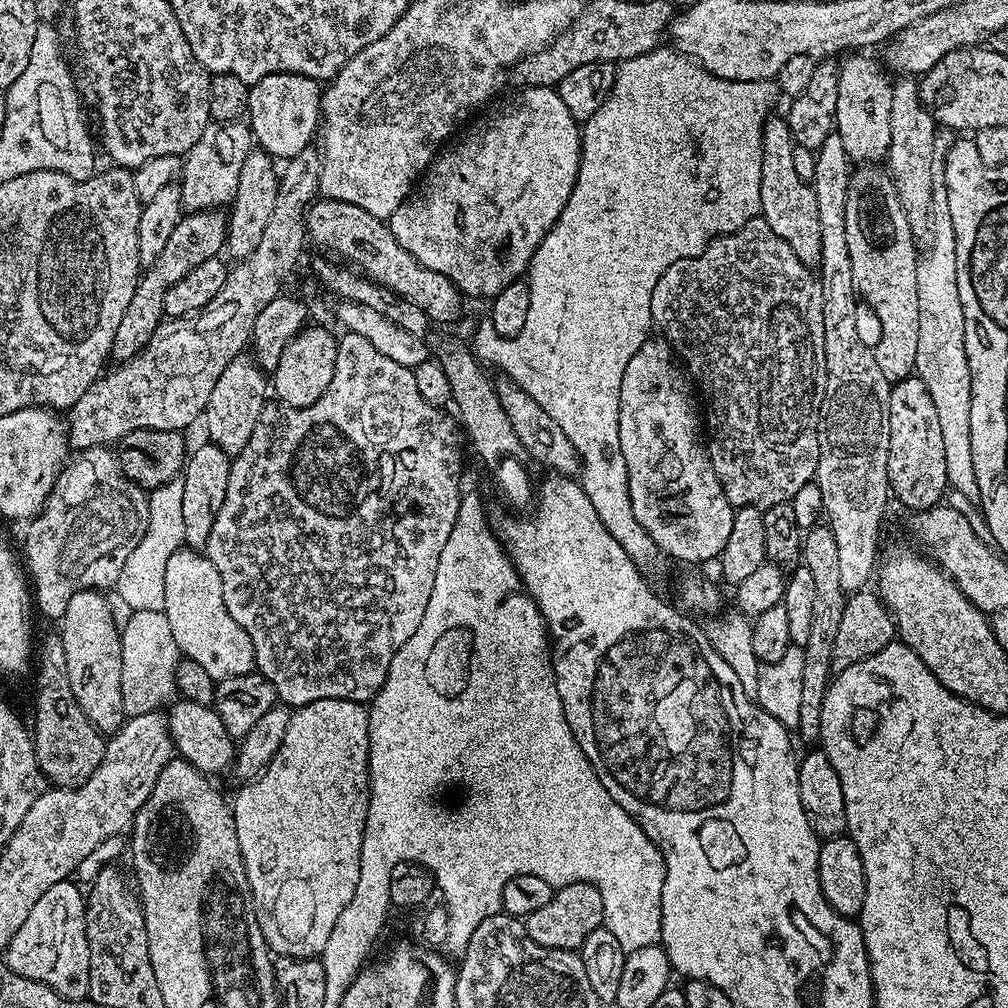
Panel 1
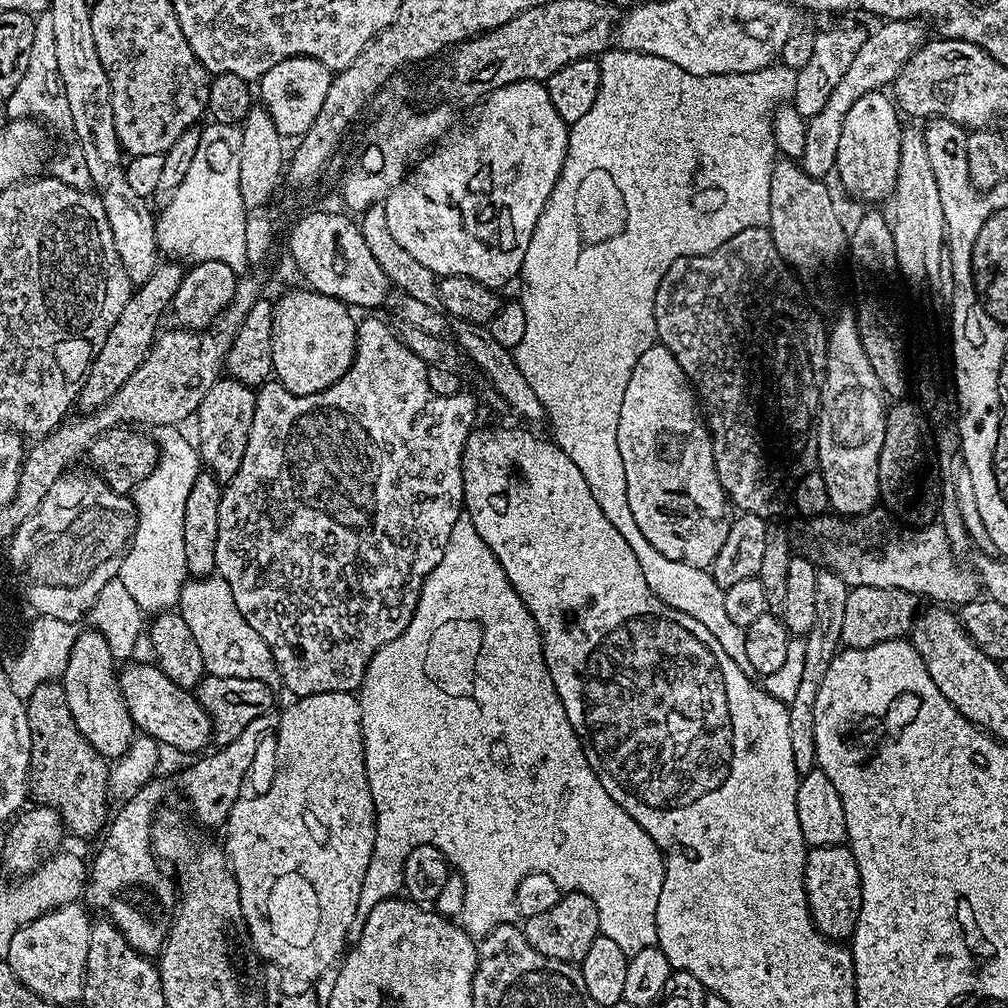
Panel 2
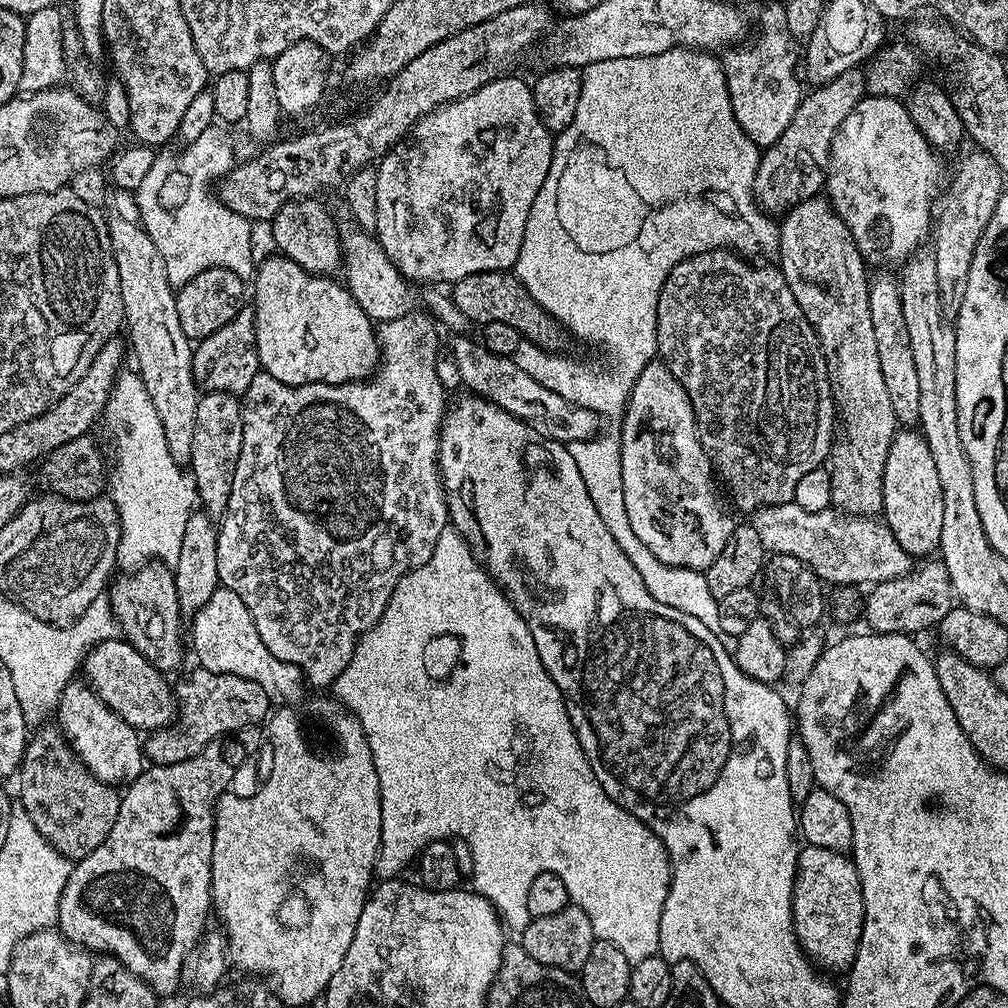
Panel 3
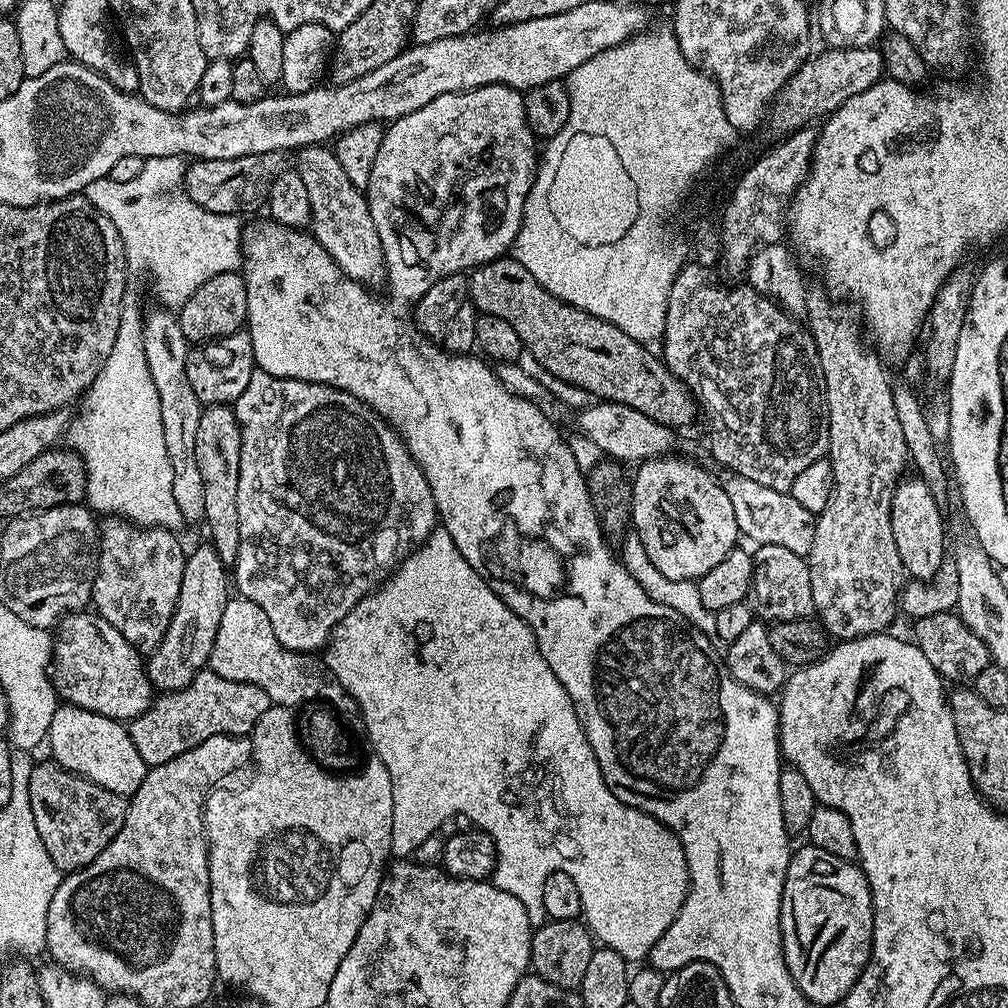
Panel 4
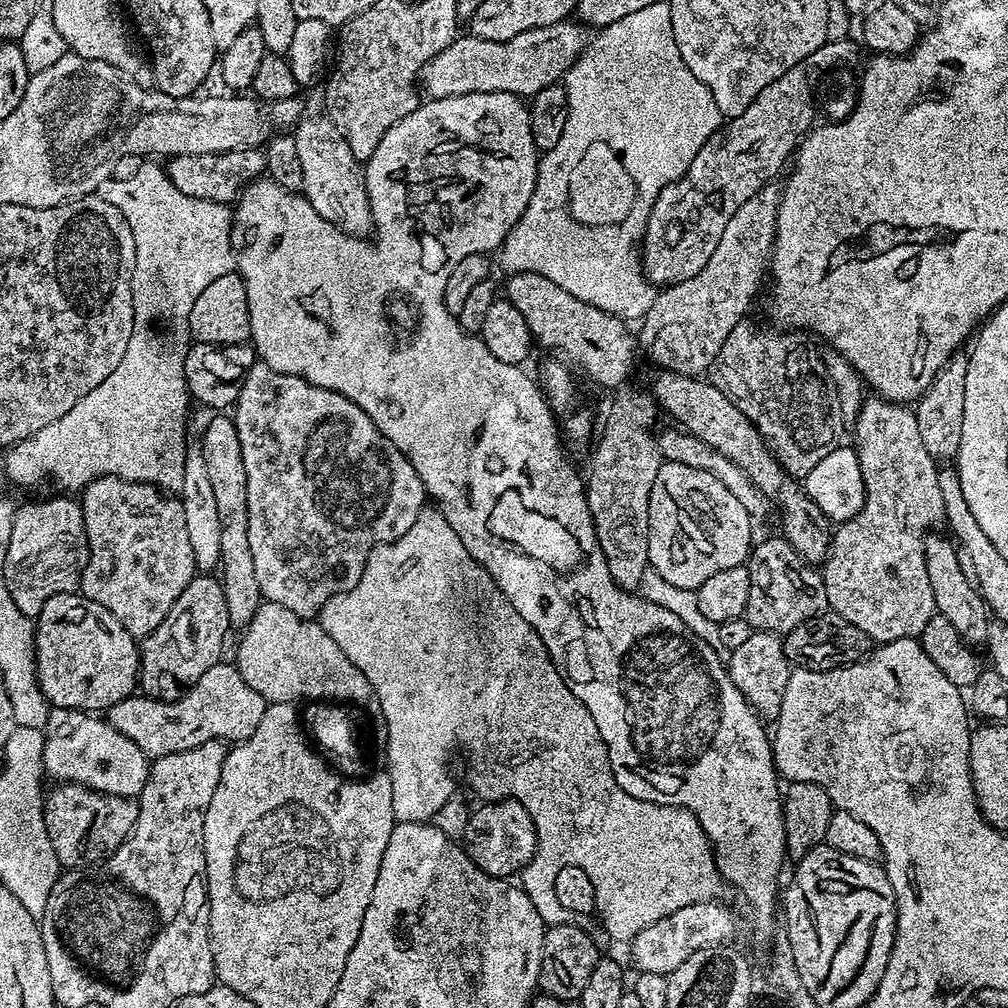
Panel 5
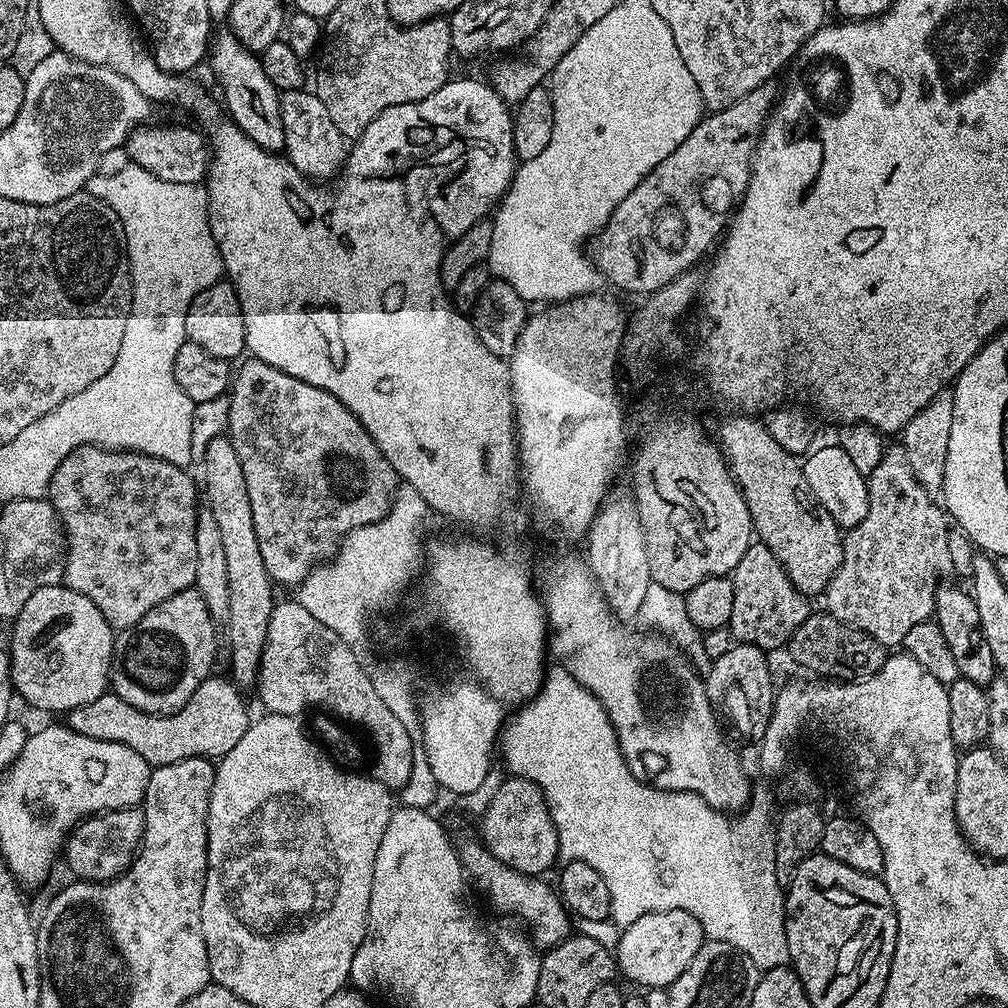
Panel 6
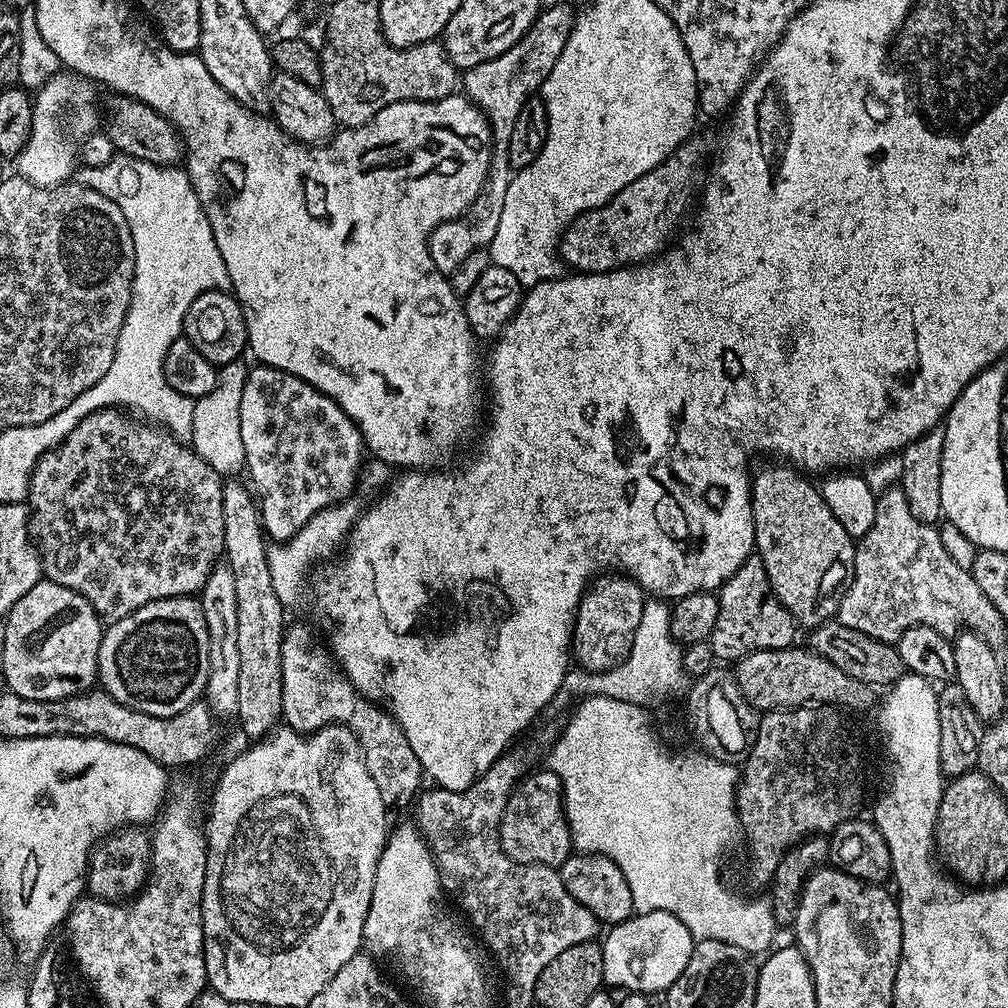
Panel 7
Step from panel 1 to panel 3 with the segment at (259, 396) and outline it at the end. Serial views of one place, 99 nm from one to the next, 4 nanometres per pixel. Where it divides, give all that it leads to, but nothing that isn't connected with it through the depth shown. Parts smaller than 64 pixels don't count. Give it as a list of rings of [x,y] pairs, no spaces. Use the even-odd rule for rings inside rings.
[[[204,392],[201,395],[198,418],[194,418],[190,475],[196,484],[199,507],[213,518],[222,518],[228,509],[234,470],[242,454],[243,433],[244,406],[239,395],[231,392]]]

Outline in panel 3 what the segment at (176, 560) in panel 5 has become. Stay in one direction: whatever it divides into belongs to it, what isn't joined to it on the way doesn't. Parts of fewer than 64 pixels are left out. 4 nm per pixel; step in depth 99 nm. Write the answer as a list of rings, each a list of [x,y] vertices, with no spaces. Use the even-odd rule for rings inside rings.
[[[153,562],[144,564],[141,568],[135,570],[125,571],[120,575],[117,575],[111,581],[106,593],[112,604],[113,614],[116,616],[123,639],[132,644],[134,650],[138,650],[138,654],[142,654],[142,658],[146,658],[146,662],[153,664],[159,672],[172,674],[172,671],[184,660],[184,648],[186,652],[185,637],[184,640],[180,637],[182,613],[178,602],[178,590],[176,589],[176,578],[173,569],[167,564]]]

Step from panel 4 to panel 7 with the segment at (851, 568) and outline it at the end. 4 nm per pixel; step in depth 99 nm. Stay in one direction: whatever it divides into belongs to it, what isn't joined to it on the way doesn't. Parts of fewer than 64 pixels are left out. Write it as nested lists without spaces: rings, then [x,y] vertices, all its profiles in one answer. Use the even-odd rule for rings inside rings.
[[[899,486],[888,488],[877,495],[874,526],[870,526],[870,530],[866,530],[866,534],[859,537],[855,545],[854,574],[835,614],[835,619],[842,626],[850,626],[850,630],[862,630],[862,634],[870,634],[870,638],[887,644],[895,644],[900,635],[915,624],[930,626],[938,630],[938,634],[949,638],[955,637],[961,630],[971,630],[993,646],[1000,646],[1003,642],[1006,621],[998,614],[994,602],[982,594],[971,571],[958,566],[958,562],[953,562],[950,554],[946,554],[940,541],[939,527],[922,522],[910,514],[906,494]]]

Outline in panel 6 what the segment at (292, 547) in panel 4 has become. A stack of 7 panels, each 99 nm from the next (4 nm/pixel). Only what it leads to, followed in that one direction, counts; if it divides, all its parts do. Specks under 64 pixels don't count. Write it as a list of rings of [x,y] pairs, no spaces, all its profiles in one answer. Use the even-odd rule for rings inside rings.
[[[261,360],[249,361],[241,366],[240,372],[238,368],[230,385],[226,432],[234,450],[238,450],[242,474],[246,474],[246,494],[250,494],[258,550],[262,550],[268,576],[277,585],[298,586],[313,568],[331,561],[349,532],[388,515],[398,477],[362,422],[334,394],[310,386],[310,382],[302,382]]]

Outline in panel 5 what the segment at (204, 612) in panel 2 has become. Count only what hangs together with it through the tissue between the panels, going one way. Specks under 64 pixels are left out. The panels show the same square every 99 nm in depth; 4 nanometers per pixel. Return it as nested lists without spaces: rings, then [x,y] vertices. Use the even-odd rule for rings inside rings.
[[[264,602],[244,625],[239,636],[240,645],[236,648],[234,665],[246,682],[246,686],[262,694],[266,702],[296,704],[297,702],[327,701],[339,702],[344,706],[357,704],[360,708],[376,703],[376,695],[370,682],[366,682],[366,676],[346,658],[346,654],[342,654],[342,650],[338,650],[338,644],[334,642],[334,638],[330,638],[330,634],[326,634],[326,630],[315,619],[294,614],[286,610],[284,606]]]

